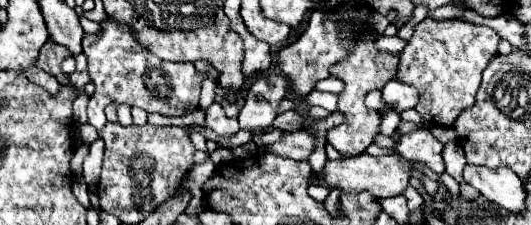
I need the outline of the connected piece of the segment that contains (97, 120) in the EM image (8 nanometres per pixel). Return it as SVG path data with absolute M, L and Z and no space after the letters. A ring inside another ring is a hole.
M111 17L105 19L103 33L83 35L83 53L85 53L87 63L89 63L87 73L91 75L91 81L95 83L95 93L93 93L93 97L89 99L89 105L87 105L89 125L93 125L95 129L105 127L105 107L109 103L127 103L131 107L141 107L147 113L159 113L163 117L181 117L187 111L197 109L203 81L207 77L219 77L219 71L215 67L209 67L207 73L199 73L195 69L195 63L191 63L191 61L187 61L187 63L165 63L163 59L149 55L149 51L145 51L145 47L141 47L141 43L137 43L137 39L133 39L133 31L129 31L129 27L121 27L121 23L117 23Z

